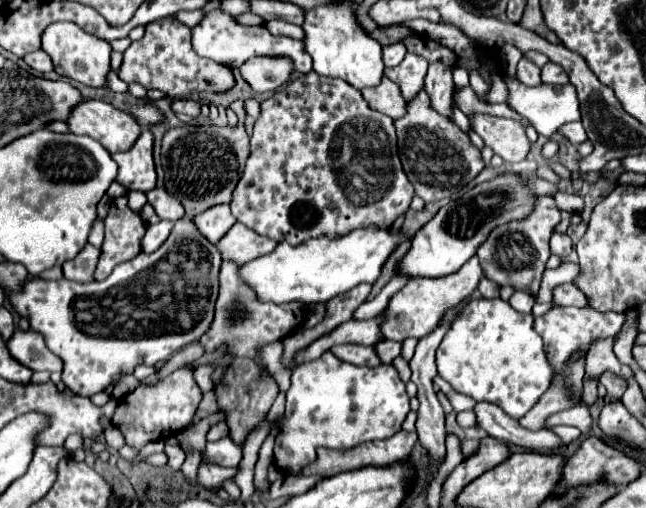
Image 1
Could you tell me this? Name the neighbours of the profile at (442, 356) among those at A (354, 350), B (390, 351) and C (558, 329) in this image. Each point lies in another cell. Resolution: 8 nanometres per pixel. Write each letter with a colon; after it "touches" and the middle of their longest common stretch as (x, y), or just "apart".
A: apart
B: apart
C: touches (543, 347)

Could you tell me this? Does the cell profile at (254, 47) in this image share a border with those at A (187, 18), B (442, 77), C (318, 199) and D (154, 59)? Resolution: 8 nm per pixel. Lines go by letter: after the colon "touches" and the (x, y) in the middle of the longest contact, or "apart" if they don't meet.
A: touches (198, 21)
B: apart
C: touches (304, 73)
D: touches (203, 56)

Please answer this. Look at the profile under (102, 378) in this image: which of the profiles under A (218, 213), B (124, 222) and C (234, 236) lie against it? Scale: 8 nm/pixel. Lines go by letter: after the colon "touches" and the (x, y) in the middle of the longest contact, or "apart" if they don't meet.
A: touches (199, 232)
B: touches (117, 265)
C: touches (218, 253)

